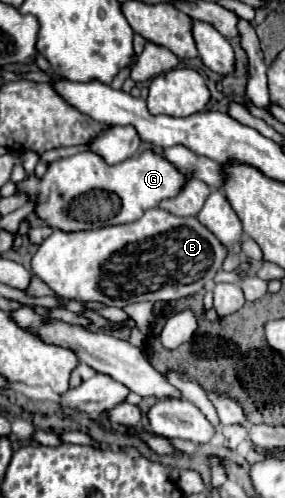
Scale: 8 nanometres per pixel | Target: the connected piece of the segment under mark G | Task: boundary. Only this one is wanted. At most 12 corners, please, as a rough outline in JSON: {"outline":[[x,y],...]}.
{"outline":[[153,150],[113,166],[95,152],[51,162],[17,190],[51,228],[139,220],[185,188]]}

